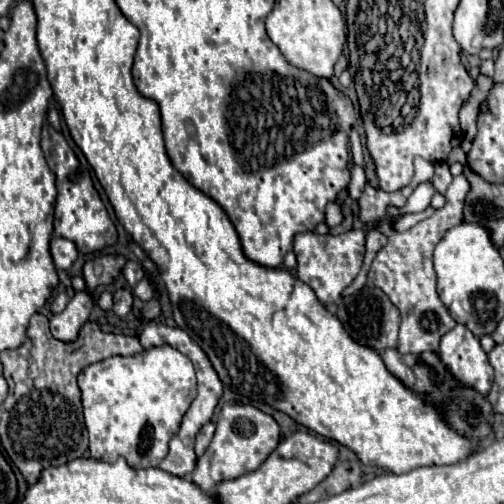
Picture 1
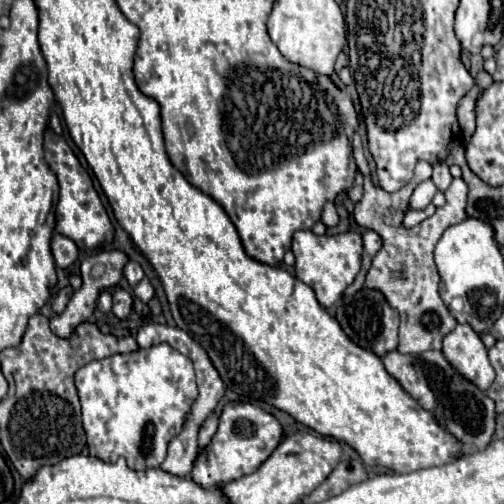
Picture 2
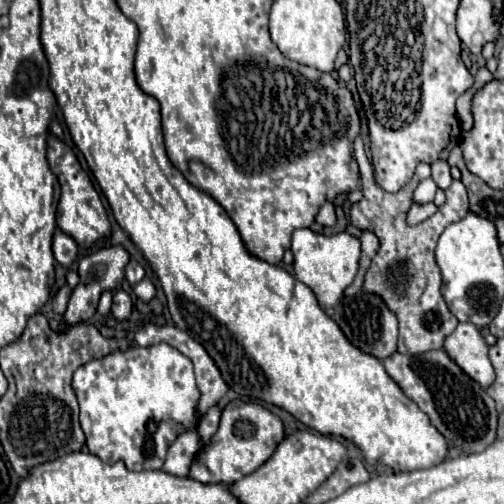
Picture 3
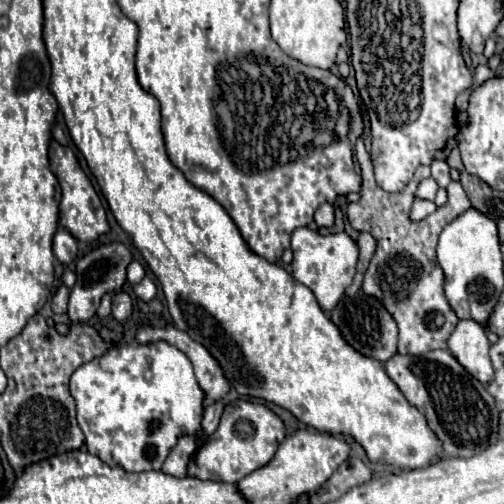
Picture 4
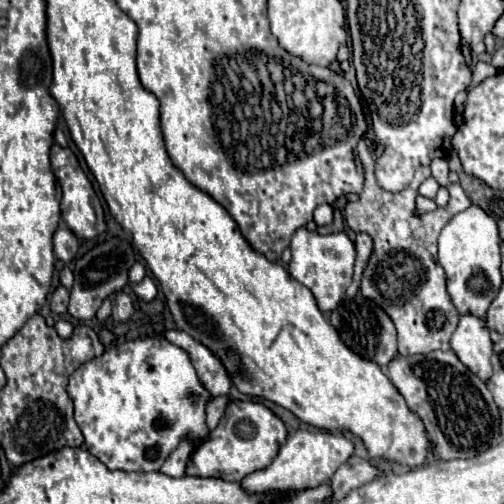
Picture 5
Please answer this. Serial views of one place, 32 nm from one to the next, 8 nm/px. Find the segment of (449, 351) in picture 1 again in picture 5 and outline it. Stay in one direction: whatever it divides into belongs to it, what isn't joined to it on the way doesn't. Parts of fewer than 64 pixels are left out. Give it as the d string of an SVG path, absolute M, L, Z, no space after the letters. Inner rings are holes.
M470 312L460 318L458 328L452 334L450 346L454 354L482 380L488 380L492 374L490 356L492 356L492 340L486 322Z

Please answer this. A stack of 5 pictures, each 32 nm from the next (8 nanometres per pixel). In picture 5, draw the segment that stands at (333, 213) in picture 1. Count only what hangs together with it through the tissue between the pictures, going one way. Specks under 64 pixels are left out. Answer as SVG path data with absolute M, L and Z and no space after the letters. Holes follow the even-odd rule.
M320 204L316 210L314 210L314 222L318 226L326 226L332 222L332 206L330 204Z

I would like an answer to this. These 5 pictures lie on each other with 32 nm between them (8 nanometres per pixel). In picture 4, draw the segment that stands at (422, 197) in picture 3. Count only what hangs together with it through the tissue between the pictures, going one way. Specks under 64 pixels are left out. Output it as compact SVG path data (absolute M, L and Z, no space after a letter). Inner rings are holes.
M426 178L426 180L422 180L422 182L420 182L420 186L418 186L418 198L434 200L434 196L436 196L436 190L438 190L438 184L436 184L436 180L432 180L432 178Z

